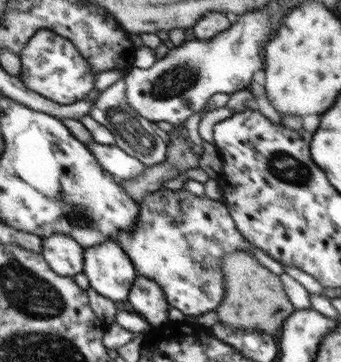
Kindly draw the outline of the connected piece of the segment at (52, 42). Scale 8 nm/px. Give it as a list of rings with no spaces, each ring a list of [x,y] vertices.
[[[37,30],[26,42],[19,57],[22,63],[19,77],[22,82],[26,88],[41,94],[44,98],[67,105],[86,98],[96,90],[94,80],[97,72],[91,69],[90,63],[70,40],[51,30]]]

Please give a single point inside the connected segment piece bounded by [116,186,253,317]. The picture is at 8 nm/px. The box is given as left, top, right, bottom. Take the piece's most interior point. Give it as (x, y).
(179, 241)

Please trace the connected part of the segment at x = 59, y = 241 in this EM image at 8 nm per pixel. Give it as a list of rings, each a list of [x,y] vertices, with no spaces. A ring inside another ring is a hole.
[[[54,234],[42,239],[41,254],[60,276],[73,277],[83,272],[85,250],[68,235]]]

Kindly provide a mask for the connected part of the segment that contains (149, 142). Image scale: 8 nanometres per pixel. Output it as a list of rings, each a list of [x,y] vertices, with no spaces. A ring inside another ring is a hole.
[[[120,79],[105,90],[100,91],[96,102],[89,112],[93,119],[103,124],[115,138],[115,145],[124,152],[143,162],[146,166],[154,166],[166,162],[168,145],[155,131],[154,125],[148,124],[143,116],[130,108],[125,99],[125,81]]]

